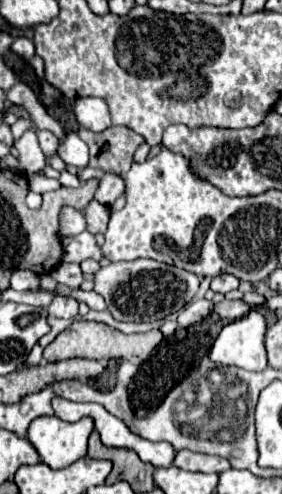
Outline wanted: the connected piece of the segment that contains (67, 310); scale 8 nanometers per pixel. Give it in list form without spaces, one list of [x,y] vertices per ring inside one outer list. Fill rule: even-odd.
[[[54,297],[54,301],[48,307],[48,313],[62,319],[74,319],[78,317],[78,301],[70,297]]]

